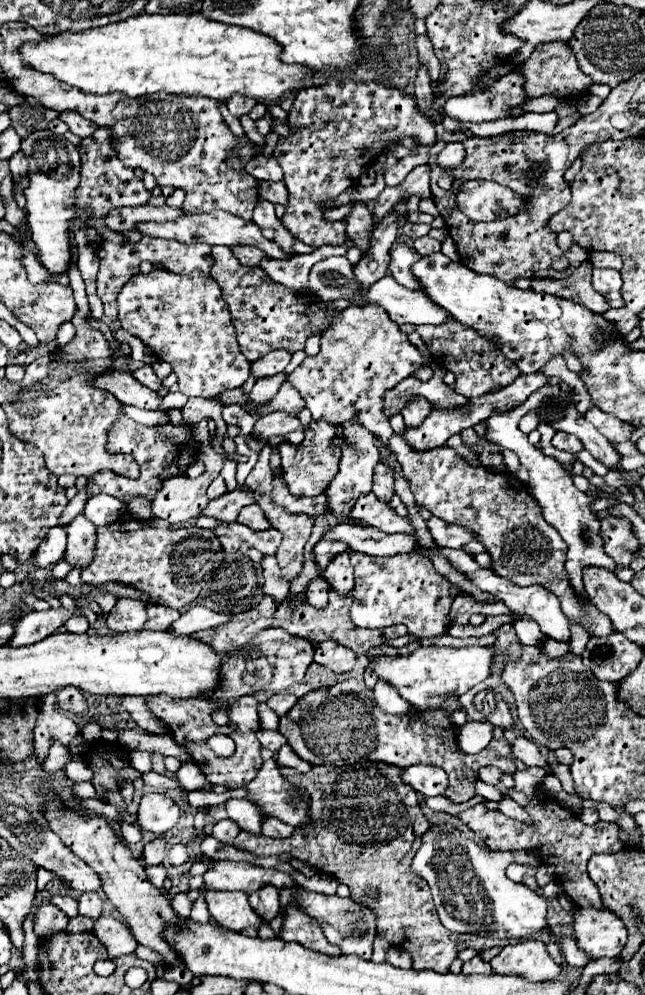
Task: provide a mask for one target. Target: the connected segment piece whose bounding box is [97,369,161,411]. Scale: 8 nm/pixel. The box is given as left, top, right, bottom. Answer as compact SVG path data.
M109 371L107 375L97 377L97 387L105 391L113 391L113 395L123 405L133 405L139 409L155 411L161 405L161 395L141 383L131 373L125 371Z

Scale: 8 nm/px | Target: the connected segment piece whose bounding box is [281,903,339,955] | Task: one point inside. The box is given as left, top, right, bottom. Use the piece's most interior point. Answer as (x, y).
(297, 926)

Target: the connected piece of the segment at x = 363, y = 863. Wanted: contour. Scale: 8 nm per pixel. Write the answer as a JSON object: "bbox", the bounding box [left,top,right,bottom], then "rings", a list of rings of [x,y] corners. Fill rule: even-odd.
{"bbox":[233,763,511,973],"rings":[[[389,763],[311,767],[311,771],[299,775],[299,781],[295,769],[279,767],[279,771],[285,781],[309,791],[309,815],[313,815],[313,823],[309,823],[309,827],[297,827],[287,839],[253,835],[251,831],[241,829],[233,843],[235,847],[255,855],[289,853],[345,883],[351,889],[353,899],[377,913],[377,933],[391,945],[403,947],[411,955],[415,969],[449,973],[449,967],[457,957],[457,943],[465,943],[475,951],[511,943],[485,935],[457,935],[441,925],[429,885],[409,871],[409,863],[419,849],[421,835],[429,829],[429,821],[421,811],[417,793],[401,779],[403,769]],[[367,889],[379,891],[379,897],[367,897]]]}

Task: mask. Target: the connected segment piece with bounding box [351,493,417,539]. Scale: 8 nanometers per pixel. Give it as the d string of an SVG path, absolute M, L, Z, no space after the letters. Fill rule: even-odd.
M373 493L361 495L361 499L357 499L351 509L351 517L385 533L405 533L417 539L417 529L413 527L411 519L397 515L389 503L377 499Z

